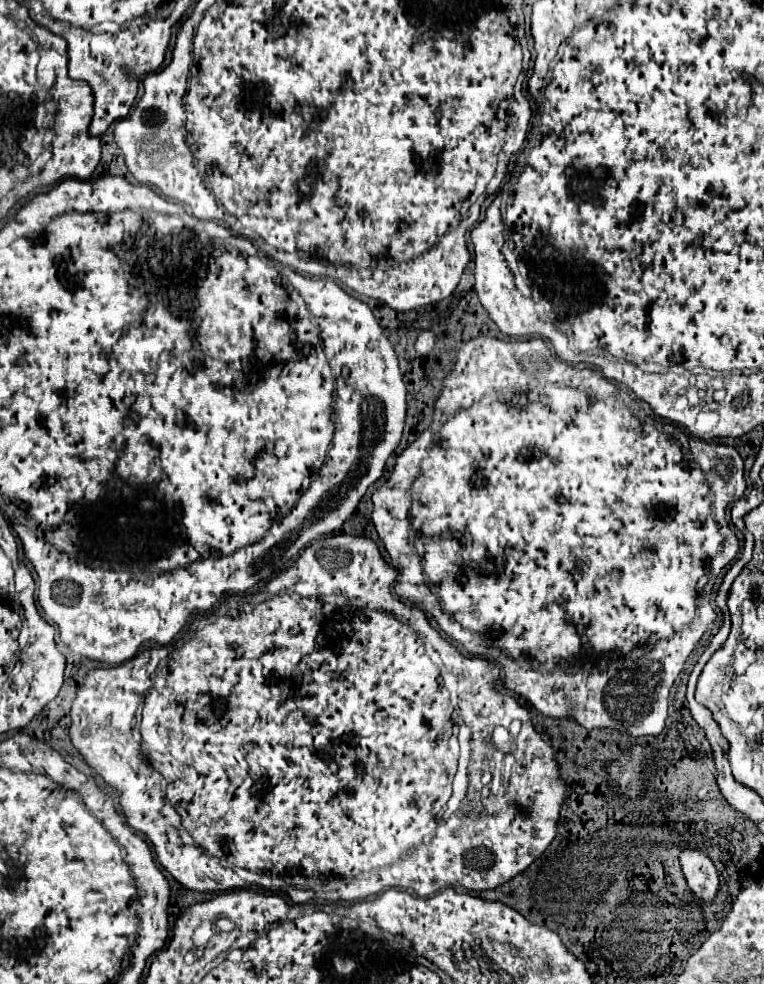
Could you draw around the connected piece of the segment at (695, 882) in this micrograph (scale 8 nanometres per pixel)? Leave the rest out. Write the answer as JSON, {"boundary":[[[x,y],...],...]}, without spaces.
{"boundary":[[[687,848],[681,852],[681,868],[691,892],[705,902],[713,902],[719,890],[719,874],[713,862],[703,852]]]}

